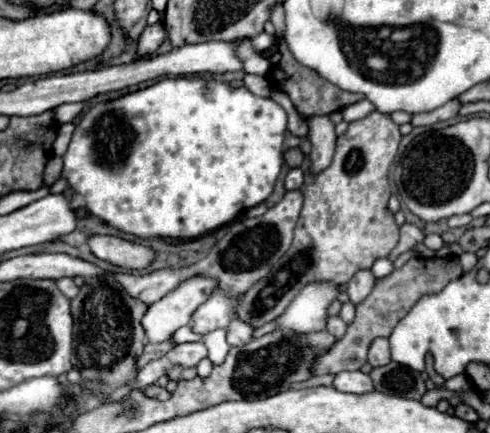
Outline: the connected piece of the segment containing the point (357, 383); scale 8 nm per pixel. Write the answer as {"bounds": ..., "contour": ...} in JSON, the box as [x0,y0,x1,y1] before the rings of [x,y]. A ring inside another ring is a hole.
{"bounds":[333,370,375,394],"contour":[[[357,370],[357,372],[339,372],[335,376],[333,386],[341,392],[351,392],[351,394],[367,394],[367,392],[375,390],[371,376],[363,374],[361,370]]]}

